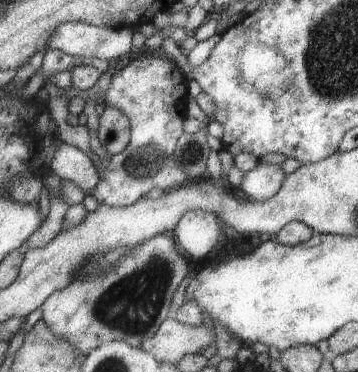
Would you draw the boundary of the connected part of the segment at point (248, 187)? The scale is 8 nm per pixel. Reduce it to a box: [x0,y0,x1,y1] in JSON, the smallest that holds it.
[241,164,287,201]

